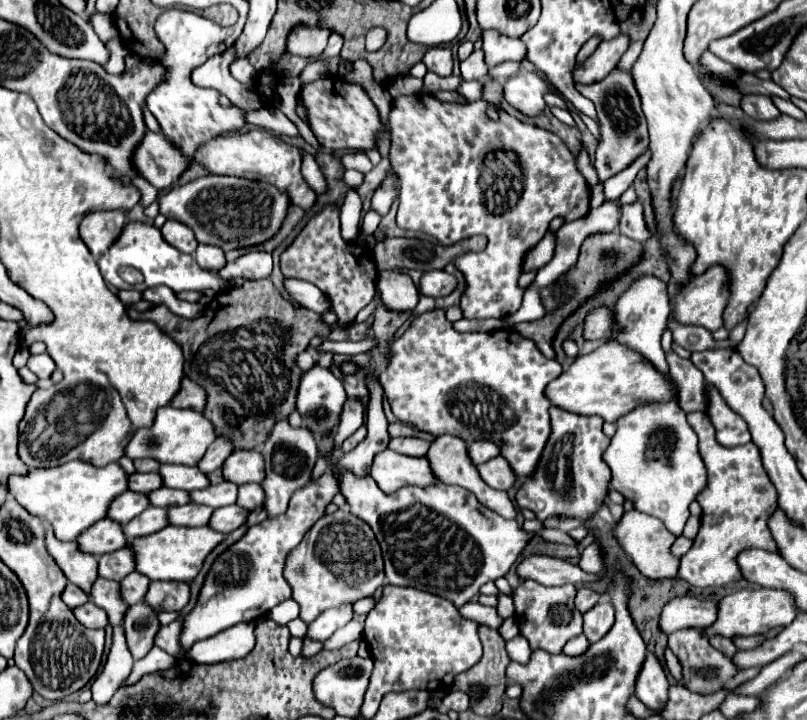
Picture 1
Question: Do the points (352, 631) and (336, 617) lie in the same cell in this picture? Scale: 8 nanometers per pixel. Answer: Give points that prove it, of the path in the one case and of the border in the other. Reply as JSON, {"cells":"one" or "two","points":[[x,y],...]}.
{"cells":"two","points":[[324,642],[331,638],[334,632],[343,628],[354,618]]}

